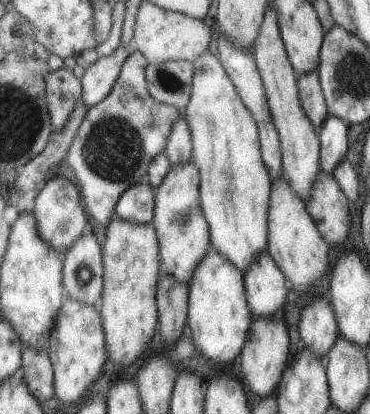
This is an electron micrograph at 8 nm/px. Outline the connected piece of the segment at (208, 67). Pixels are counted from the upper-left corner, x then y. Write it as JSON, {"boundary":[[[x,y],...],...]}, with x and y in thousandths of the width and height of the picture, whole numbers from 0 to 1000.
{"boundary":[[[557,121],[543,135],[535,135],[522,152],[524,159],[524,181],[522,198],[516,210],[516,237],[508,246],[508,256],[492,271],[503,295],[508,295],[508,309],[514,309],[514,329],[519,338],[519,396],[530,401],[535,411],[535,425],[541,430],[538,459],[541,459],[541,486],[543,502],[551,512],[557,534],[562,536],[568,551],[568,582],[573,585],[581,604],[589,604],[589,611],[600,614],[627,643],[638,643],[649,657],[665,662],[665,652],[681,643],[681,633],[714,609],[724,606],[724,507],[730,507],[730,469],[735,459],[730,420],[724,406],[714,399],[714,391],[705,382],[705,345],[700,333],[700,316],[692,295],[686,292],[681,271],[659,254],[659,246],[649,239],[649,227],[638,222],[638,208],[627,203],[622,184],[611,179],[600,150],[584,135],[573,133],[573,126]]]}

